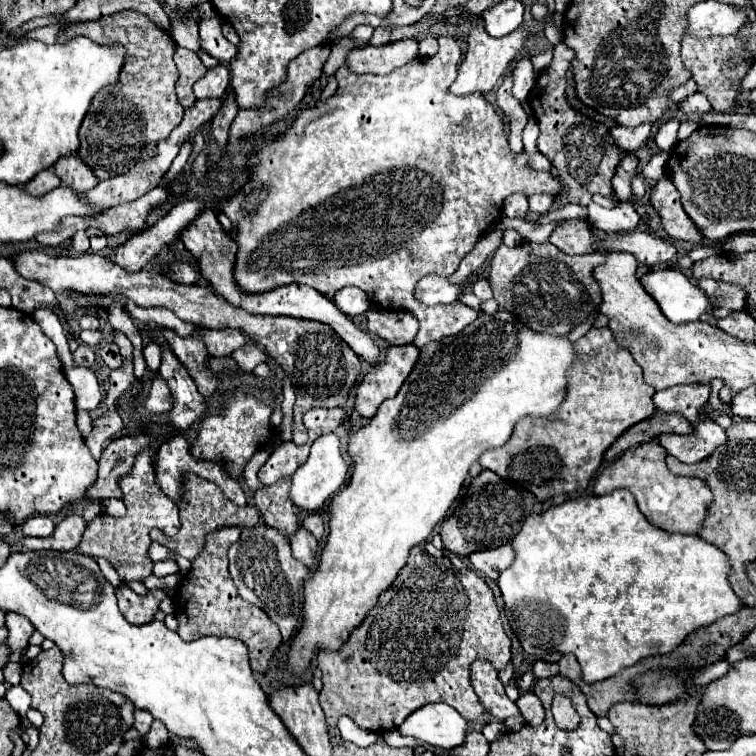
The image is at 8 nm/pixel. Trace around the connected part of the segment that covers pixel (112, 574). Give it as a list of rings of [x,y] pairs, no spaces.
[[[98,559],[98,565],[100,565],[100,569],[102,569],[102,573],[104,573],[104,577],[114,585],[114,587],[118,587],[120,583],[122,583],[122,579],[120,579],[120,575],[118,575],[118,571],[110,565],[110,561],[106,561],[106,559]]]

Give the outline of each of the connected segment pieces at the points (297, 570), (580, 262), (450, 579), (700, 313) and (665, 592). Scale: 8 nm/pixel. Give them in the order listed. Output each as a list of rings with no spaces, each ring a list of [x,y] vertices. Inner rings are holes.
[[[256,525],[244,529],[240,539],[230,547],[230,575],[242,599],[258,605],[280,627],[283,642],[287,642],[300,623],[302,615],[302,585],[308,577],[308,567],[292,557],[290,543],[282,531]]]
[[[520,243],[514,249],[500,245],[490,259],[490,287],[500,311],[512,313],[534,333],[568,335],[576,325],[584,323],[600,305],[600,287],[592,277],[592,269],[604,263],[604,255],[588,253],[570,257],[552,243]]]
[[[412,547],[410,551],[410,557],[408,557],[408,563],[406,567],[398,573],[396,581],[392,583],[392,587],[380,597],[378,605],[366,615],[366,619],[354,629],[354,633],[350,635],[350,639],[342,645],[340,651],[322,651],[316,661],[318,661],[318,669],[322,671],[322,691],[320,691],[320,707],[326,715],[326,721],[330,727],[336,727],[336,721],[338,717],[346,715],[350,717],[358,727],[366,729],[366,731],[374,731],[374,733],[382,733],[382,731],[390,731],[390,729],[396,729],[412,711],[428,705],[428,703],[448,703],[450,707],[454,707],[466,721],[474,721],[478,715],[484,713],[484,707],[480,705],[474,689],[472,689],[472,683],[470,683],[470,665],[477,659],[484,659],[493,663],[495,669],[500,672],[511,661],[511,639],[506,635],[504,627],[502,627],[502,621],[500,621],[500,613],[498,613],[498,607],[496,607],[496,601],[494,601],[494,595],[490,591],[490,587],[486,585],[486,581],[470,571],[470,569],[462,569],[462,571],[456,571],[452,567],[452,563],[446,559],[446,557],[440,557],[440,559],[434,559],[430,557],[422,547]]]
[[[676,269],[648,271],[640,277],[640,285],[658,301],[662,313],[672,323],[698,321],[714,309],[710,297]]]
[[[616,489],[616,491],[608,493],[608,495],[598,495],[598,497],[568,499],[564,503],[560,503],[560,505],[552,505],[544,513],[530,515],[524,521],[522,529],[518,531],[518,535],[512,539],[512,547],[514,547],[516,557],[514,557],[512,565],[500,573],[498,587],[500,587],[500,593],[502,593],[502,601],[506,605],[506,611],[510,613],[508,621],[510,621],[510,627],[512,627],[514,635],[518,637],[522,649],[528,655],[534,655],[536,659],[542,659],[542,647],[548,653],[558,651],[558,653],[572,653],[572,655],[576,655],[576,659],[580,661],[580,667],[582,667],[586,683],[596,683],[596,681],[608,679],[608,677],[616,675],[620,669],[630,667],[630,665],[634,665],[636,661],[640,661],[644,657],[672,653],[684,641],[684,637],[688,637],[688,633],[696,631],[698,627],[710,625],[710,623],[718,621],[724,615],[736,613],[742,607],[742,603],[738,601],[736,593],[732,591],[732,587],[728,583],[730,569],[728,569],[728,559],[724,557],[724,553],[718,547],[702,541],[698,535],[668,533],[668,531],[662,531],[662,529],[654,527],[640,513],[634,495],[628,489]],[[514,613],[520,615],[522,623],[512,623],[512,615]]]

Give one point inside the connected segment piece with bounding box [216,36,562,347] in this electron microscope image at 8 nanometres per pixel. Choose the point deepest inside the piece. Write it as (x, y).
(453, 168)

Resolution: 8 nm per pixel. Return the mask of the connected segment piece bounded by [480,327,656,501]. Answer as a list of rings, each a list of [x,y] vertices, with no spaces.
[[[592,327],[584,337],[580,337],[574,343],[574,349],[576,349],[576,361],[566,373],[568,389],[566,389],[566,397],[564,397],[564,403],[560,405],[560,409],[556,413],[552,413],[550,417],[524,417],[524,419],[520,419],[506,445],[496,447],[492,451],[486,451],[480,457],[480,465],[484,469],[490,469],[504,479],[516,481],[518,485],[522,485],[524,489],[534,493],[540,501],[552,499],[554,495],[558,495],[562,491],[574,493],[574,491],[586,489],[592,475],[596,473],[596,469],[602,463],[604,451],[628,427],[632,427],[638,421],[648,419],[656,409],[652,403],[654,389],[644,383],[642,369],[636,365],[632,355],[614,343],[612,331],[608,327],[602,327],[602,329]]]

